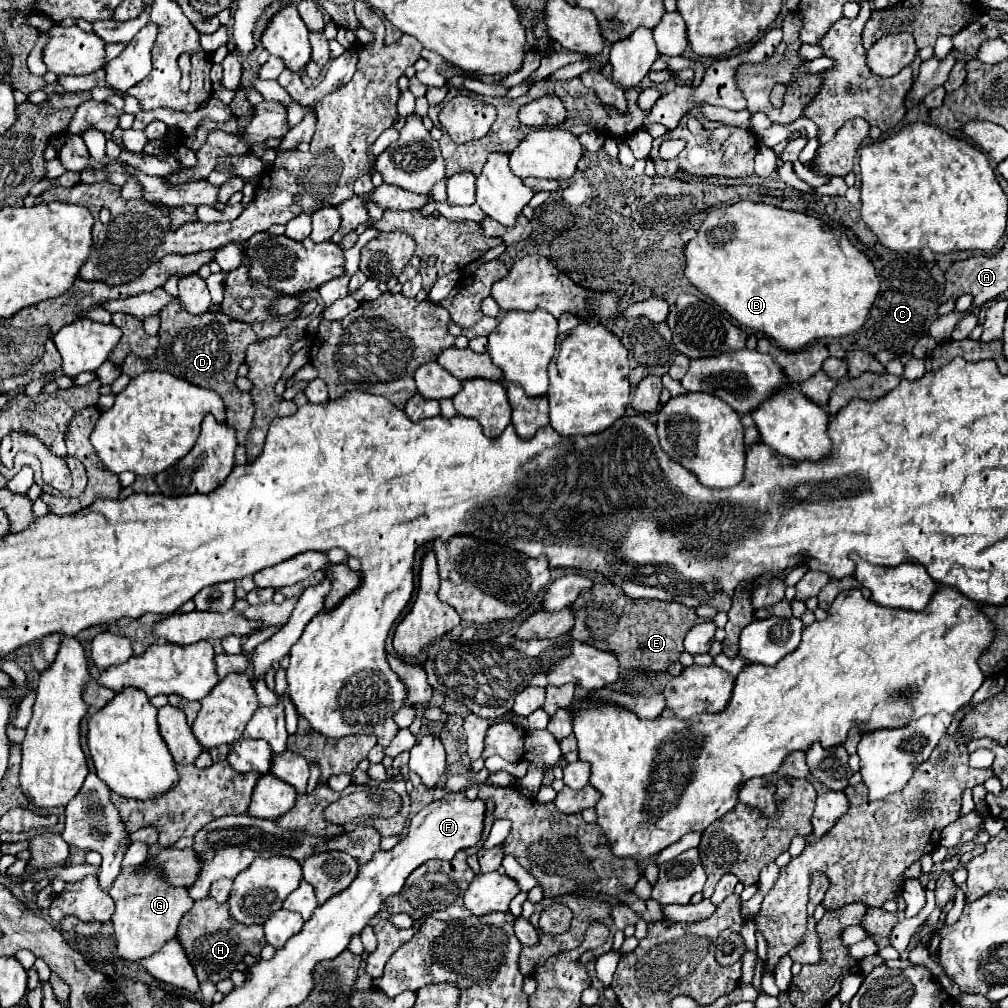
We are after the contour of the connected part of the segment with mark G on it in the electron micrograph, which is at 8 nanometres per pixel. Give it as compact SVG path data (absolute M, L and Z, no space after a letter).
M143 864L121 866L117 880L109 888L109 894L115 900L113 926L117 950L119 956L127 962L141 962L143 958L155 954L169 938L177 934L181 918L193 906L193 898L189 896L187 888L173 888L157 868L145 868Z

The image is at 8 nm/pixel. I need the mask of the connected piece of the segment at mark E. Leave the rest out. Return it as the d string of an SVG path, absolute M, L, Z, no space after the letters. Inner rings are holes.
M611 582L595 584L595 588L583 592L573 604L573 614L575 628L571 630L571 636L575 640L613 652L623 668L643 668L653 672L665 672L669 662L677 662L683 652L685 634L705 620L695 614L695 608L677 602L633 600Z

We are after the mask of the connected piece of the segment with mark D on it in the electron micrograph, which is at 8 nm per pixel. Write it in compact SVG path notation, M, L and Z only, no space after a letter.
M171 300L161 312L161 328L159 328L159 346L155 350L155 356L151 360L143 360L137 354L129 354L125 358L125 364L121 370L125 370L127 376L137 378L141 372L147 370L159 370L159 372L169 372L177 378L183 378L195 386L215 390L227 408L227 424L237 430L237 442L245 444L245 436L251 428L253 420L253 398L249 392L241 392L235 384L237 380L237 370L245 360L245 348L247 344L259 340L259 338L271 338L283 332L287 326L285 322L255 322L255 324L245 324L237 320L229 320L227 324L221 326L221 314L217 312L207 312L201 316L193 316L185 312L179 306L179 300Z

